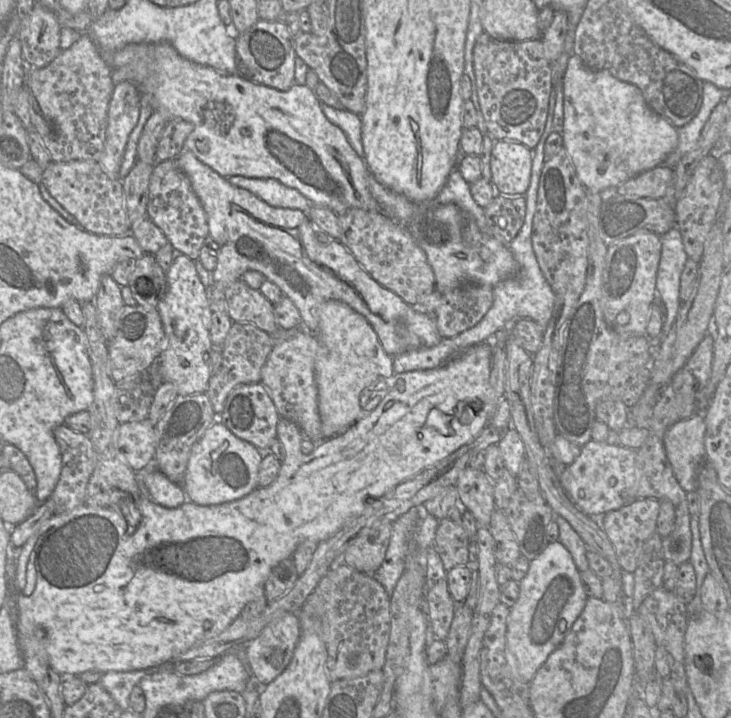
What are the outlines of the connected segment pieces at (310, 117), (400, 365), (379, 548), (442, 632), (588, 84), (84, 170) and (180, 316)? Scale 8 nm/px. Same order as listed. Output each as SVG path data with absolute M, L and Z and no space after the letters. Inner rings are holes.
M167 41L132 43L115 52L100 51L100 54L112 70L116 69L115 85L124 80L132 81L139 87L140 97L146 94L153 111L159 112L166 121L180 118L193 124L184 149L192 151L198 160L220 176L275 178L298 190L312 205L327 207L335 213L343 213L349 208L383 211L369 191L370 171L364 159L351 147L344 132L327 119L321 101L306 84L294 83L287 91L281 91L240 74L229 74L189 61Z
M552 87L545 129L537 146L533 150L531 180L529 188L525 193L525 220L518 234L508 245L516 261L516 273L513 276L500 281L493 287L492 305L477 324L454 337L443 338L438 344L432 347L413 349L392 357L394 373L433 369L442 365L447 360L463 352L467 348L479 343L488 342L492 347L492 344L494 344L492 338L494 335L500 333L503 328L508 328L508 333L511 333L511 325L520 319L531 319L545 331L552 316L555 295L539 267L533 250L532 224L536 210L539 180L543 165L546 161L544 145L549 134L553 131L552 123L555 104L556 91L554 91L554 87Z
M392 524L363 528L345 549L345 564L359 572L374 576L385 558Z
M434 545L426 549L426 560L425 600L428 603L430 630L435 638L445 642L454 617L456 603L449 593L447 571Z
M576 54L568 59L563 76L563 96L563 147L587 190L600 193L605 188L618 187L636 175L662 165L678 145L677 128L647 104L635 85L617 79L606 70L589 68Z
M95 160L51 162L42 173L48 192L70 213L82 229L108 236L131 234L131 224L124 207L122 181L109 178Z
M175 253L165 277L166 289L157 305L165 333L165 345L157 358L158 372L163 381L175 385L179 395L205 393L211 377L212 346L208 289L200 281L194 261L181 253Z

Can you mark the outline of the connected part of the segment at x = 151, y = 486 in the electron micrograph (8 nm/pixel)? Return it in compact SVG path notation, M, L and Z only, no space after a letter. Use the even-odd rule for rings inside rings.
M153 462L137 472L141 472L150 499L158 505L177 508L187 500L182 486L171 482L153 465Z

